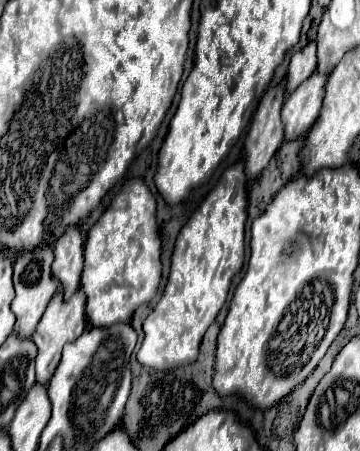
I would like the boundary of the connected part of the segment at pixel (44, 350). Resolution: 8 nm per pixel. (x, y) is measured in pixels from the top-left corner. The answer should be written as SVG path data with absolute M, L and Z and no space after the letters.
M81 289L75 291L75 295L71 295L71 299L65 299L63 297L63 291L57 291L51 299L51 303L47 305L35 333L33 333L33 343L37 345L37 383L41 385L47 385L51 375L55 373L57 365L59 365L59 359L61 359L61 349L65 343L71 343L75 341L83 329L85 329L87 321L85 321L85 295Z

